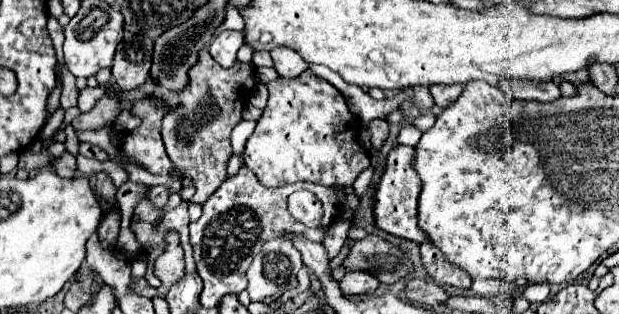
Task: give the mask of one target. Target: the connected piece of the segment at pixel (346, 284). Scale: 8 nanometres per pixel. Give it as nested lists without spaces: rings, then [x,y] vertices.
[[[350,271],[344,275],[344,279],[340,281],[340,289],[344,295],[366,295],[366,293],[374,293],[378,289],[378,279],[374,279],[374,275],[370,275],[368,271]]]

